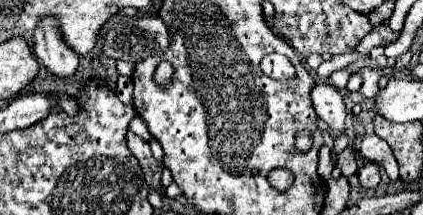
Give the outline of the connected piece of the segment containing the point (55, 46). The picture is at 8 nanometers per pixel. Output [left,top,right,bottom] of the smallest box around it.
[33,17,79,77]

